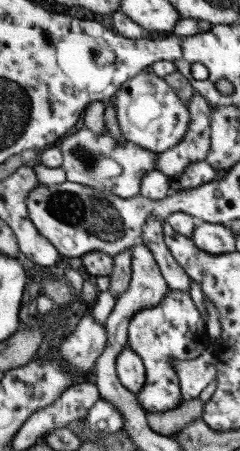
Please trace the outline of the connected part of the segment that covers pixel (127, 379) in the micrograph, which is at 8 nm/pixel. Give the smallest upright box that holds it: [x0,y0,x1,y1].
[115,346,146,394]

